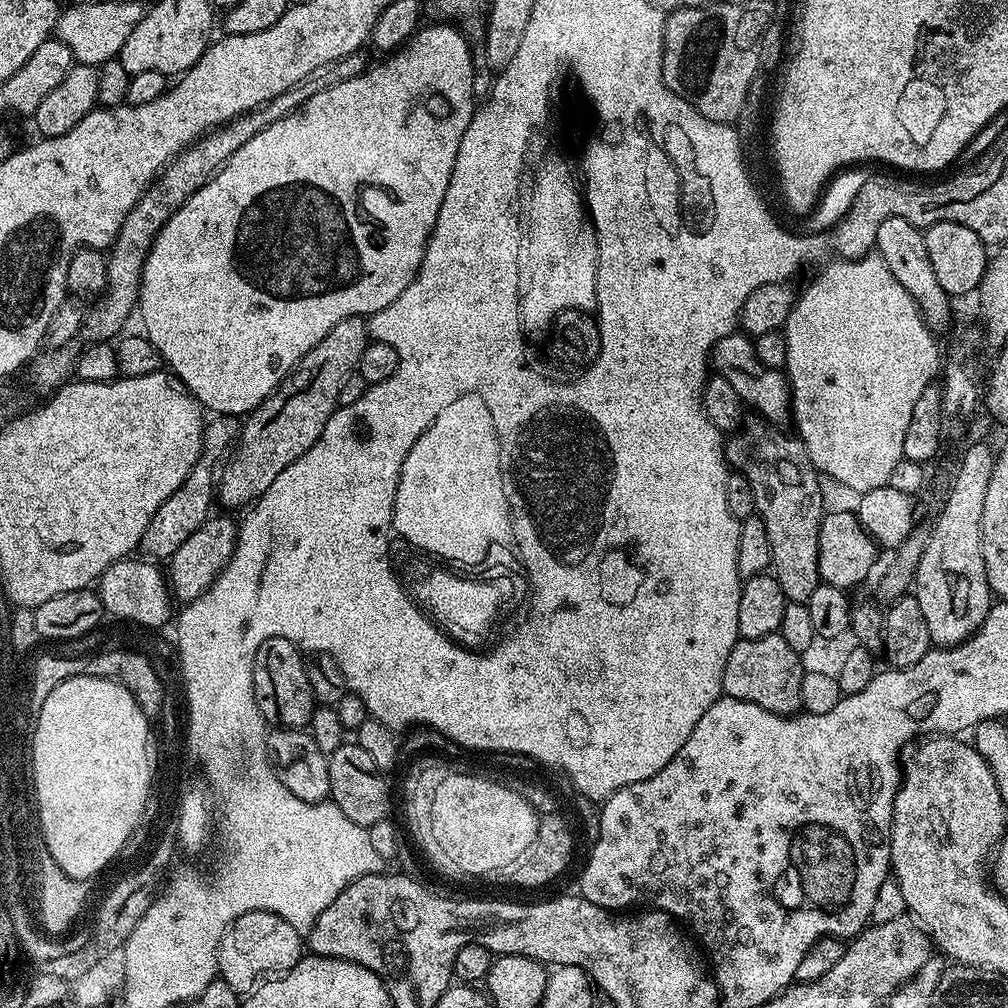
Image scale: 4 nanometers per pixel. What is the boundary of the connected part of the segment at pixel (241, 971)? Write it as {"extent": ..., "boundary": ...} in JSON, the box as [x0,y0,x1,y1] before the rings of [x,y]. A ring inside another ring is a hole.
{"extent":[219,911,304,994],"boundary":[[[251,911],[235,920],[219,944],[219,979],[227,982],[237,994],[247,994],[257,983],[256,978],[283,974],[303,957],[304,942],[301,933],[285,919],[268,911]]]}

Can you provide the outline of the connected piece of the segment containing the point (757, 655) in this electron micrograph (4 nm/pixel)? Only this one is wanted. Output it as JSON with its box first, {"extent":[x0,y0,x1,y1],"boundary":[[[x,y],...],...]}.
{"extent":[723,635,806,716],"boundary":[[[780,635],[736,641],[726,658],[723,695],[733,696],[742,702],[754,702],[762,710],[779,716],[795,716],[801,711],[800,687],[806,671],[800,665],[801,653],[790,650]]]}

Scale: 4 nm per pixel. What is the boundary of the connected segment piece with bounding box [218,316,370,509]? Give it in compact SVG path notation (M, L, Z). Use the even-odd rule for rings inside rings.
M365 317L342 318L314 350L298 361L276 391L243 417L230 459L218 472L219 503L221 500L228 508L240 509L251 505L260 499L270 482L290 466L290 462L302 458L302 454L318 442L318 434L322 434L326 422L338 407L338 390L342 390L342 382L346 382L349 372L355 369L368 343L370 337Z

